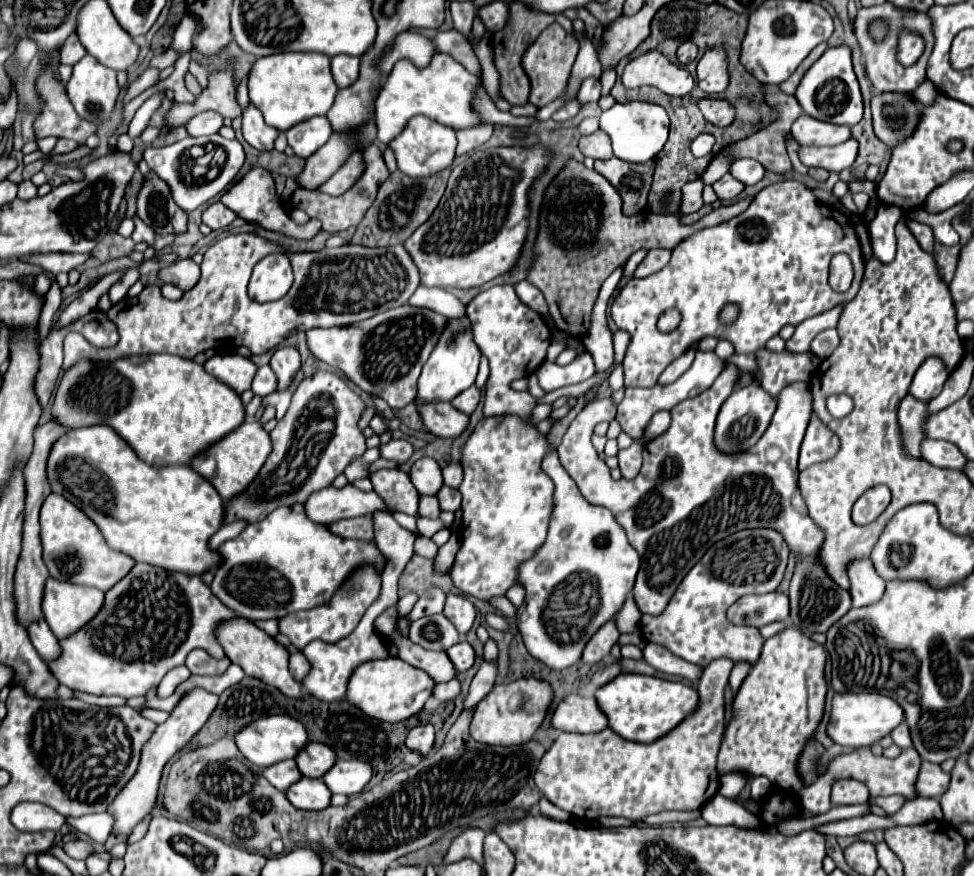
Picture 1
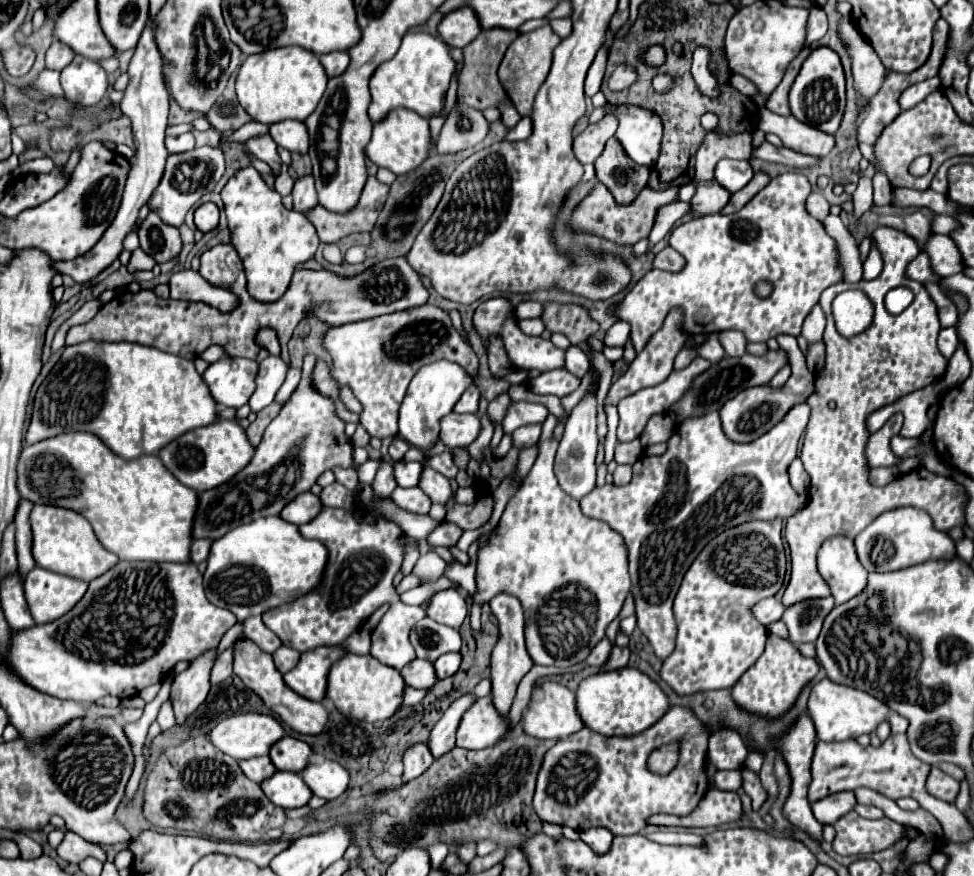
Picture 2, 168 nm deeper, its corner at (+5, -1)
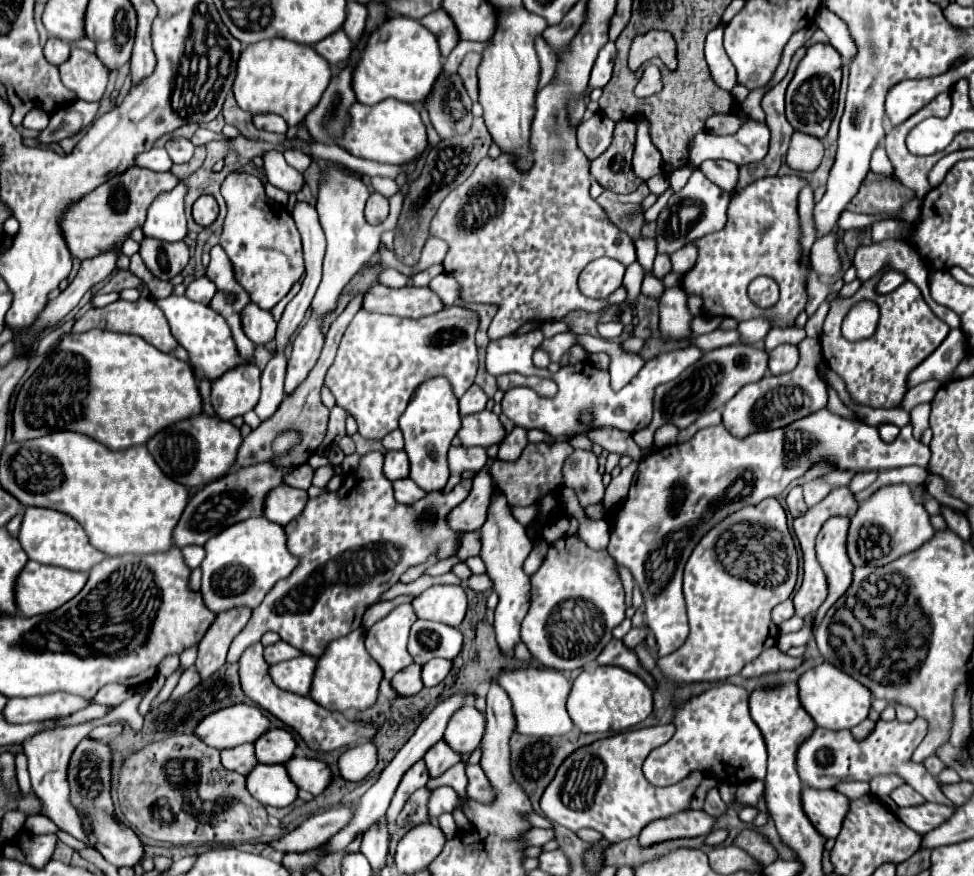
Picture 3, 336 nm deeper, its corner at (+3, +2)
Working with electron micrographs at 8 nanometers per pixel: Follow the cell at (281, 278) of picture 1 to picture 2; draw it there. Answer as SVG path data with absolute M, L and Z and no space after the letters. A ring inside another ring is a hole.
M252 166L238 170L226 182L222 202L230 228L230 244L244 264L250 296L258 298L258 302L276 302L286 292L296 266L314 258L320 244L314 226L302 214L286 210L280 194L268 188Z

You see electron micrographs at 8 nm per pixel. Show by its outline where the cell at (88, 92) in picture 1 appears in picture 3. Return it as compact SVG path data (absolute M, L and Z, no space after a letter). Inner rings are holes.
M74 49L70 53L70 59L60 65L60 75L64 87L84 101L100 101L108 83L106 65L84 49Z

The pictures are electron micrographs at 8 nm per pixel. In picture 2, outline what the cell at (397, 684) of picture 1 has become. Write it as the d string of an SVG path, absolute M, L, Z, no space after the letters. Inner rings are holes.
M346 652L340 660L336 660L328 672L328 688L326 698L334 702L338 712L344 716L366 720L366 722L378 722L390 718L402 704L402 690L404 680L398 670L390 666L382 666L374 656L366 654L352 654Z

